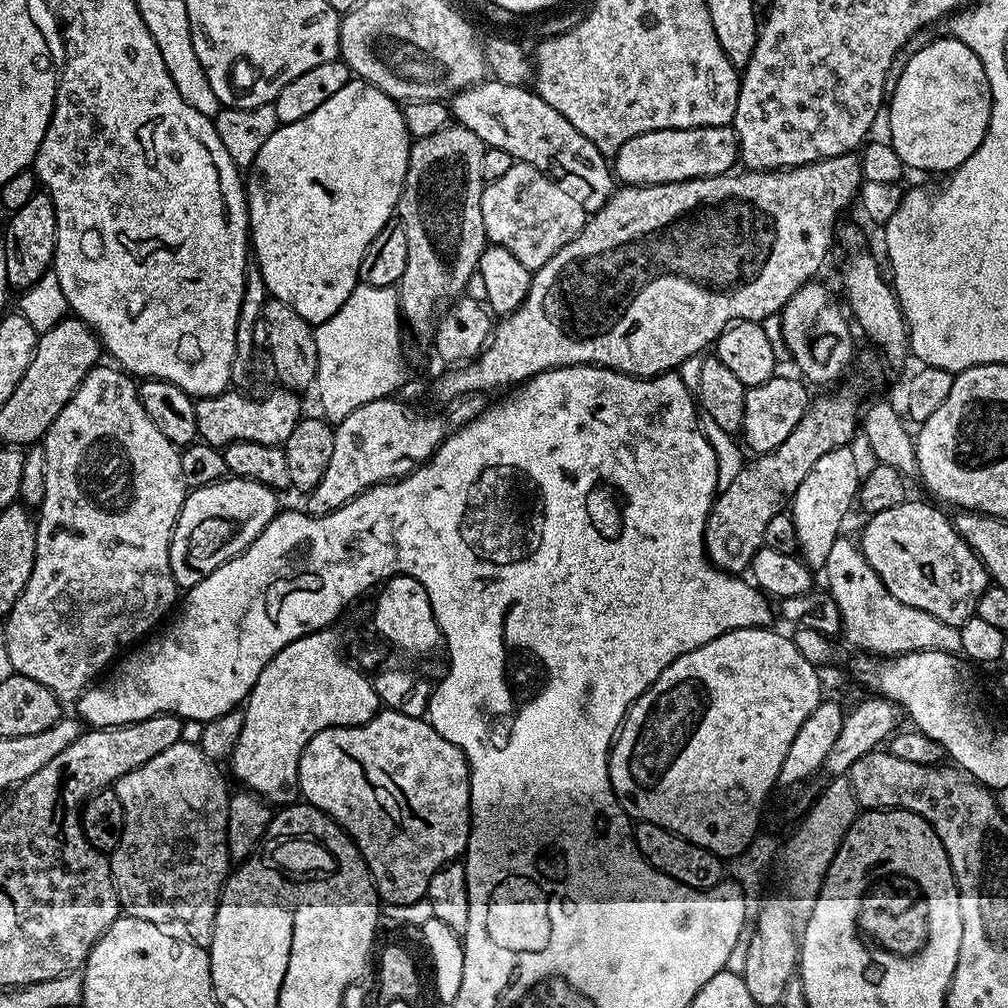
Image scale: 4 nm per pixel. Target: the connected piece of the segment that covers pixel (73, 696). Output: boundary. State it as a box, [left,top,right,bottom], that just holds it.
[2,367,190,702]

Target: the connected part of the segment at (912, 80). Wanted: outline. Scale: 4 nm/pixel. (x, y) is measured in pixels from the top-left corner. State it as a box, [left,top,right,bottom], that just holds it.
[886,34,992,174]

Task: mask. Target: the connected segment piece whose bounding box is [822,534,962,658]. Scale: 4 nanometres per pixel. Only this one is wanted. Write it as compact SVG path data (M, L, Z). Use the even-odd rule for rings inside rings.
M847 535L837 536L834 546L830 546L830 554L822 569L822 575L828 579L827 591L831 592L834 602L840 610L840 621L842 623L842 636L845 636L856 650L863 650L868 654L875 654L881 658L889 656L901 656L907 652L925 652L926 650L938 650L939 652L960 652L962 638L959 628L950 626L934 614L926 614L926 610L918 610L914 606L906 606L886 590L882 578L874 574L874 570L866 562L864 553L860 551L855 543L852 544L846 538Z

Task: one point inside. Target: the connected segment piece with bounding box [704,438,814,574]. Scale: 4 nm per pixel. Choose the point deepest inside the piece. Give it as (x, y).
(736, 525)

